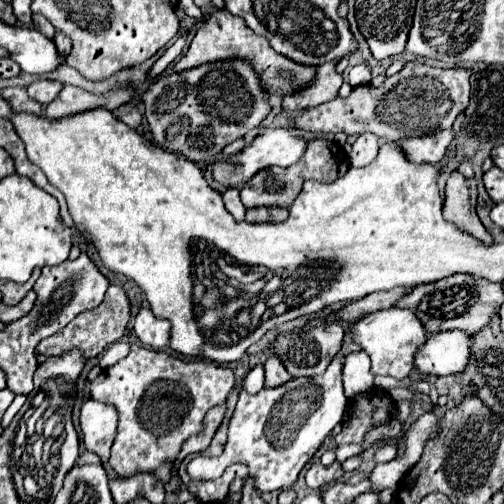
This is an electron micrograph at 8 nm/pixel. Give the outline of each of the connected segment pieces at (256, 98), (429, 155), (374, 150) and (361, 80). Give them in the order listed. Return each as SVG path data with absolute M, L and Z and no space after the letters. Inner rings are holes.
M246 60L204 64L188 72L162 76L142 94L142 102L146 104L146 120L156 144L192 162L214 160L226 144L256 128L270 112L268 98L260 90L260 80ZM176 92L184 92L178 106Z
M440 130L436 134L428 134L422 138L408 138L408 140L398 140L400 148L404 148L406 156L412 162L430 162L436 164L444 158L448 146L452 144L454 134L452 130Z
M360 134L358 140L352 144L352 152L348 156L350 166L366 166L370 164L376 156L378 156L378 148L380 148L380 140L374 134Z
M358 64L350 70L348 74L348 82L352 86L362 86L362 84L370 84L370 70L366 64Z

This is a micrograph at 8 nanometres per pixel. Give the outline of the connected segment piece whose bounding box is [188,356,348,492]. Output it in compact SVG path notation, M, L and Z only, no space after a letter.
M334 356L334 360L330 362L328 370L322 376L314 376L314 378L292 378L290 382L276 386L276 388L262 388L256 394L250 394L244 389L238 396L232 420L228 424L228 442L226 448L222 452L222 456L211 458L198 455L188 464L188 476L194 480L211 480L219 478L224 472L226 466L230 464L246 464L250 470L250 476L254 480L254 488L258 488L260 492L272 492L272 490L282 490L282 488L290 488L296 480L300 470L312 460L312 456L318 452L318 448L322 446L324 438L332 434L332 430L340 424L348 398L344 394L342 388L342 360L340 356Z

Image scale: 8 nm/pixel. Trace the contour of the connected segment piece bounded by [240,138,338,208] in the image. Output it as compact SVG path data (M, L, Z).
M316 138L316 140L310 140L308 142L308 154L302 156L300 162L296 162L294 166L288 166L288 168L280 168L280 166L270 166L270 168L264 168L262 172L256 172L242 188L240 192L240 198L242 198L242 204L246 208L290 208L292 202L296 200L296 196L300 194L302 190L302 184L306 180L318 180L318 182L332 182L338 178L338 160L336 160L336 154L330 150L330 144L328 140L324 138Z

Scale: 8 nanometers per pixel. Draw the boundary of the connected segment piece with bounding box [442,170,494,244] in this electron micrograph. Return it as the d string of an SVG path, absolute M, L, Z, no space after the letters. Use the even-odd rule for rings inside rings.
M454 170L446 182L442 214L448 222L452 222L462 232L474 236L484 244L492 244L494 240L490 232L482 226L476 214L476 198L478 198L476 180L464 178L458 170Z

